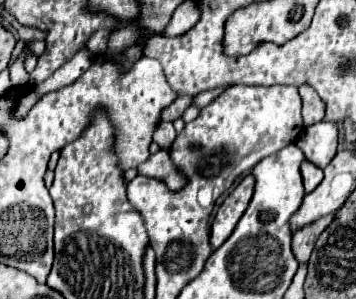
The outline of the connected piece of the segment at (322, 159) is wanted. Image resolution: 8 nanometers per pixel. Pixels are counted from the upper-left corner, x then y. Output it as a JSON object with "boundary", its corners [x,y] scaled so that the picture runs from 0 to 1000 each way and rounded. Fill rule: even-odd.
{"boundary":[[[899,405],[848,438],[848,452],[826,472],[860,518],[860,532],[899,565],[910,565],[933,525],[944,518],[949,485],[949,425],[927,405]]]}

